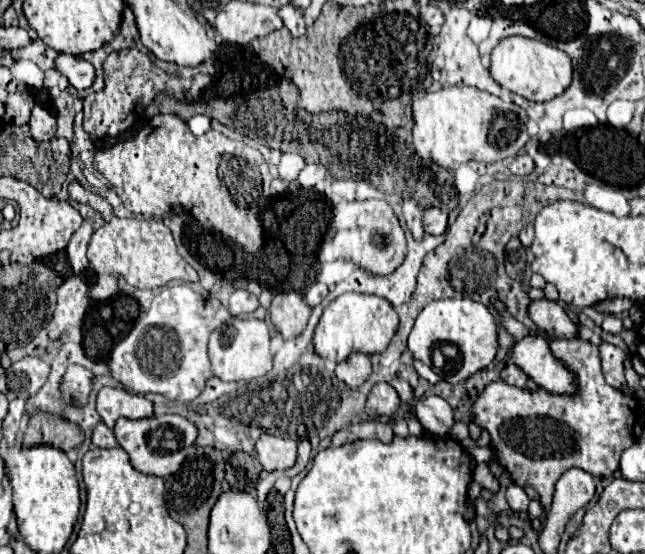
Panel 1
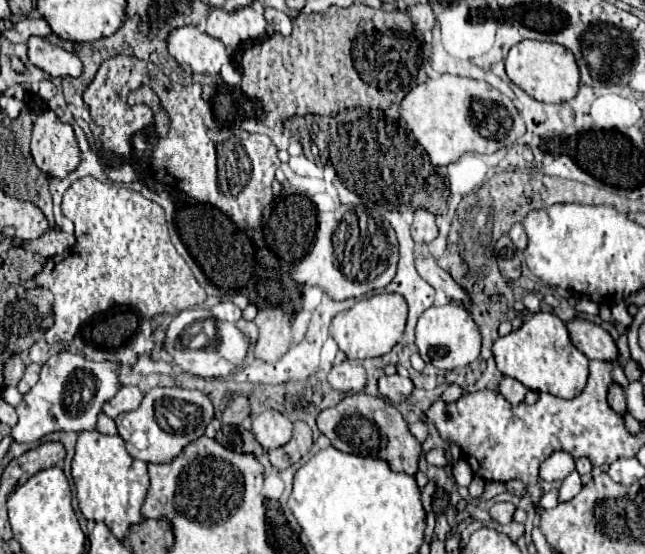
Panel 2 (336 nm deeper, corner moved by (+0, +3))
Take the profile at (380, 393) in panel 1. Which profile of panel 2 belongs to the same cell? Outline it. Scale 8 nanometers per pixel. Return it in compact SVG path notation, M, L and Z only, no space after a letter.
M384 375L380 381L378 381L378 387L380 387L380 395L386 397L388 401L392 403L400 403L400 401L406 401L410 397L410 393L414 391L414 383L408 379L408 377L402 377L402 375Z

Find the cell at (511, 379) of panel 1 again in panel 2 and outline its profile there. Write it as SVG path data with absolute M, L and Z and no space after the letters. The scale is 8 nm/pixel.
M504 377L498 389L500 389L502 397L504 397L506 401L510 401L512 405L522 403L524 397L526 397L526 393L528 393L528 389L526 389L520 381L516 381L516 379L512 379L512 377Z

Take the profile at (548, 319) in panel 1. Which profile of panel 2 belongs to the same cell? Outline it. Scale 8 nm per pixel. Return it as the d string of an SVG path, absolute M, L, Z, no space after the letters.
M574 319L568 323L568 333L572 337L572 343L588 357L588 359L600 359L608 363L618 361L618 347L614 347L614 339L608 331L604 331L600 325Z

